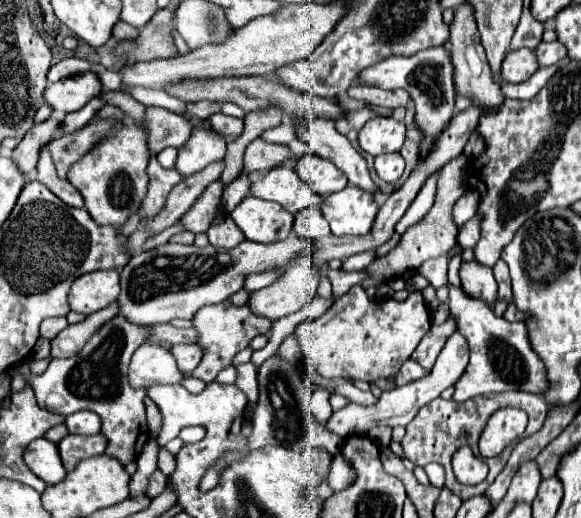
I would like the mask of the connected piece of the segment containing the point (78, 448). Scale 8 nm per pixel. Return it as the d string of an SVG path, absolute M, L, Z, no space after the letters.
M68 434L64 440L58 442L60 448L60 456L64 462L64 468L68 472L72 472L78 462L92 458L92 456L100 456L106 450L106 438L102 434L94 434L94 436L74 436Z

